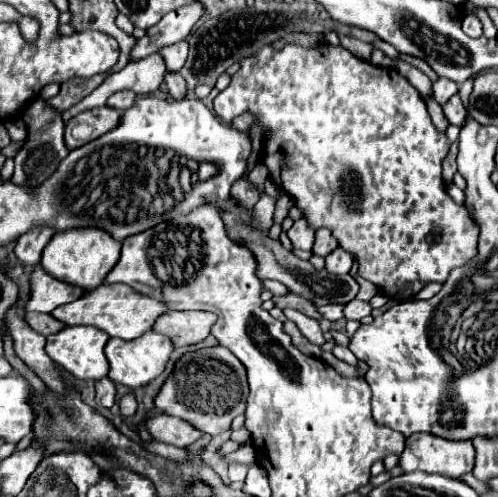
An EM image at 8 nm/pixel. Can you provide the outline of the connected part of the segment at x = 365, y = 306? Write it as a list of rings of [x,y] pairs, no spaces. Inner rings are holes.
[[[358,299],[350,301],[350,303],[346,305],[346,309],[344,309],[346,319],[356,319],[356,321],[360,321],[362,317],[366,317],[366,315],[370,315],[370,313],[372,313],[372,305],[370,305],[368,301],[358,301]]]

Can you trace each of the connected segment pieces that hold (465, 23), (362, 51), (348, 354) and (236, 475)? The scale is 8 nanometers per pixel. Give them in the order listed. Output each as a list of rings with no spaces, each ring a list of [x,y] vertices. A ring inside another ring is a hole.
[[[466,15],[462,17],[462,31],[468,35],[468,37],[482,37],[482,23],[478,17],[474,15]]]
[[[340,35],[340,43],[342,43],[344,49],[348,49],[350,53],[354,53],[356,57],[360,57],[360,59],[364,59],[364,61],[368,61],[370,55],[372,55],[372,51],[374,51],[372,45],[362,43],[362,41],[354,39],[354,37],[342,37],[342,35]]]
[[[336,345],[336,347],[332,349],[332,353],[334,353],[334,357],[342,359],[342,361],[348,363],[348,365],[356,365],[356,363],[358,363],[358,359],[354,357],[354,353],[352,353],[348,347],[344,347],[344,345]]]
[[[232,463],[232,465],[228,467],[228,479],[230,479],[230,481],[244,481],[246,471],[248,471],[248,465]]]

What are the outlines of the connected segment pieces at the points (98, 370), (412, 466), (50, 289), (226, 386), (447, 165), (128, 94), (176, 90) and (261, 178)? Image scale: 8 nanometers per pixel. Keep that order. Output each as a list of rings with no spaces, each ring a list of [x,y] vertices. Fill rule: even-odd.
[[[66,327],[48,337],[48,355],[78,379],[102,379],[108,375],[108,359],[104,347],[108,335],[96,327]]]
[[[416,433],[406,439],[400,467],[410,471],[438,473],[444,477],[460,477],[474,469],[474,447],[468,443],[452,443],[428,433]]]
[[[36,267],[30,279],[32,293],[26,303],[26,311],[42,311],[50,313],[60,305],[66,305],[70,301],[76,301],[78,297],[84,295],[82,287],[64,283],[52,275],[48,275],[42,267]]]
[[[210,347],[186,353],[178,363],[174,373],[162,385],[154,405],[174,417],[186,419],[196,429],[208,435],[220,435],[230,429],[234,417],[242,415],[248,399],[246,369],[238,357],[226,347]]]
[[[456,143],[450,147],[450,153],[444,159],[444,171],[442,171],[442,179],[446,181],[446,185],[452,183],[452,177],[456,173],[456,155],[458,155],[458,147]]]
[[[118,91],[118,93],[114,93],[114,95],[110,95],[110,97],[108,97],[108,103],[106,103],[106,105],[110,105],[110,107],[114,107],[114,109],[124,111],[124,109],[132,107],[134,99],[136,99],[136,95],[134,95],[132,91]]]
[[[166,73],[164,81],[166,81],[168,91],[170,91],[170,95],[172,95],[174,101],[186,99],[186,83],[184,83],[184,79],[178,73]]]
[[[260,159],[260,163],[256,163],[256,167],[248,173],[248,179],[250,179],[254,185],[258,185],[260,191],[264,191],[264,181],[268,179],[268,175],[270,175],[270,171],[268,171],[268,167],[264,165],[264,161]]]

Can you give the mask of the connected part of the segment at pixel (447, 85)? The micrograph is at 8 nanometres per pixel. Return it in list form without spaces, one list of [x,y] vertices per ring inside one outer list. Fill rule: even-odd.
[[[438,79],[438,81],[432,85],[432,91],[434,91],[436,103],[444,105],[454,93],[458,93],[458,87],[456,87],[456,83],[452,83],[450,79]]]

